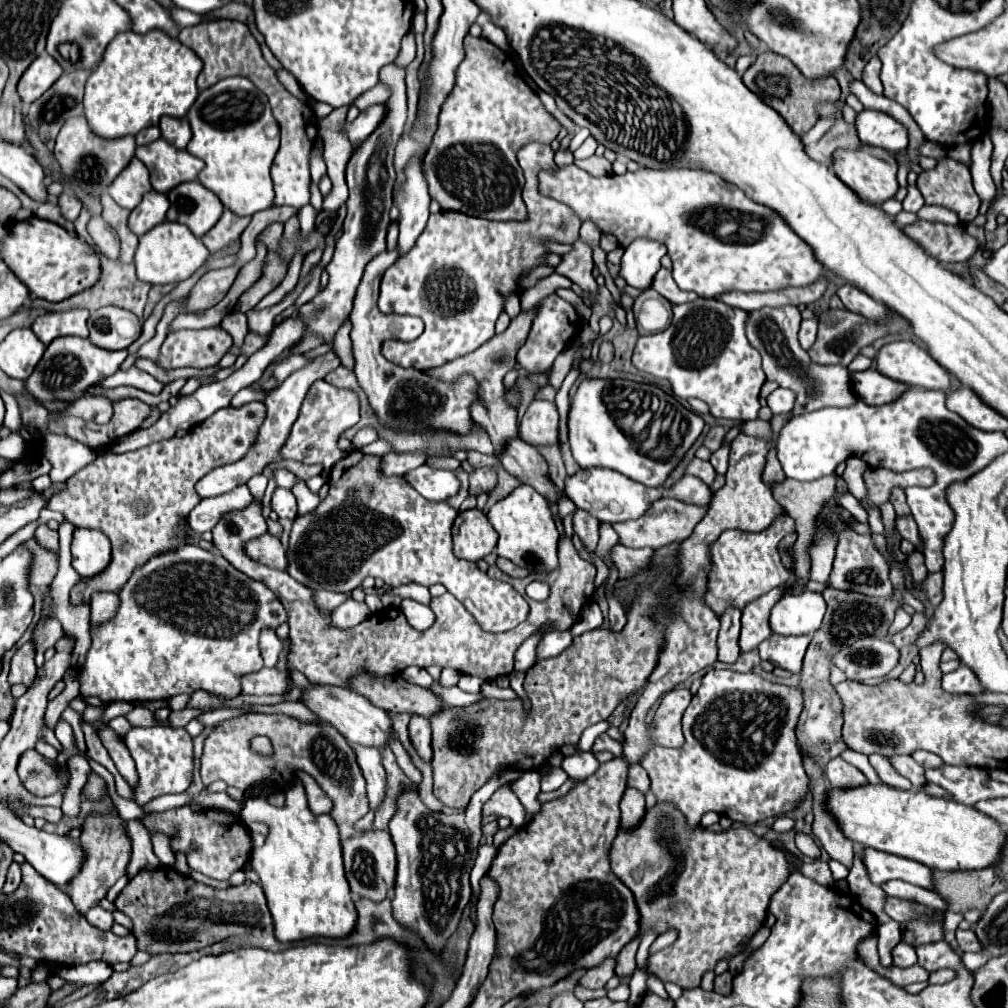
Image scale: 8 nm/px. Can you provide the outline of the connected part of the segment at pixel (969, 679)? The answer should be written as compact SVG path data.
M960 664L958 670L942 676L942 690L948 694L978 694L984 692L980 680L976 680L974 672Z

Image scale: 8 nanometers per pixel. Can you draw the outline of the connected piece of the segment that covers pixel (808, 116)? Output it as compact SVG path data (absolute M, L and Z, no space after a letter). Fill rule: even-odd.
M774 52L760 54L756 58L756 62L746 70L742 80L764 104L774 108L796 134L804 134L816 124L816 120L818 120L816 104L818 102L840 100L840 84L834 76L828 76L826 80L806 80L802 76L802 72L798 72L798 68L794 68L794 64L790 60L786 60L784 56L778 56Z

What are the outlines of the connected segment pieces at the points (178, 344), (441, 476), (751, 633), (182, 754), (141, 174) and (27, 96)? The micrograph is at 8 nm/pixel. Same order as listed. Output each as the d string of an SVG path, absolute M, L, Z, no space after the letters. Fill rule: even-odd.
M216 326L206 330L178 330L168 334L156 364L170 368L214 368L230 350L232 336Z
M422 464L406 474L402 474L412 488L416 488L428 500L448 500L460 488L460 482L450 470L436 470L428 464Z
M782 586L770 590L768 594L760 596L758 600L750 602L742 610L742 632L740 632L740 654L750 652L758 648L760 642L764 642L772 632L768 624L768 616L772 606L786 594Z
M130 728L124 736L124 744L136 762L138 784L132 786L136 804L142 806L162 794L180 794L188 790L194 770L194 748L192 736L184 728Z
M132 158L132 162L110 184L108 194L116 200L116 204L132 210L134 206L140 204L142 196L150 190L152 190L152 186L150 186L148 168L138 158Z
M50 54L38 56L18 82L18 94L22 96L24 106L38 100L62 76L62 72L62 66Z

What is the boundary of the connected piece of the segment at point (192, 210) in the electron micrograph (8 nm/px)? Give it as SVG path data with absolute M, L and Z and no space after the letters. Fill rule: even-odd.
M198 180L172 188L166 198L170 202L166 220L186 224L198 238L204 236L220 220L224 210L218 196L204 188Z

